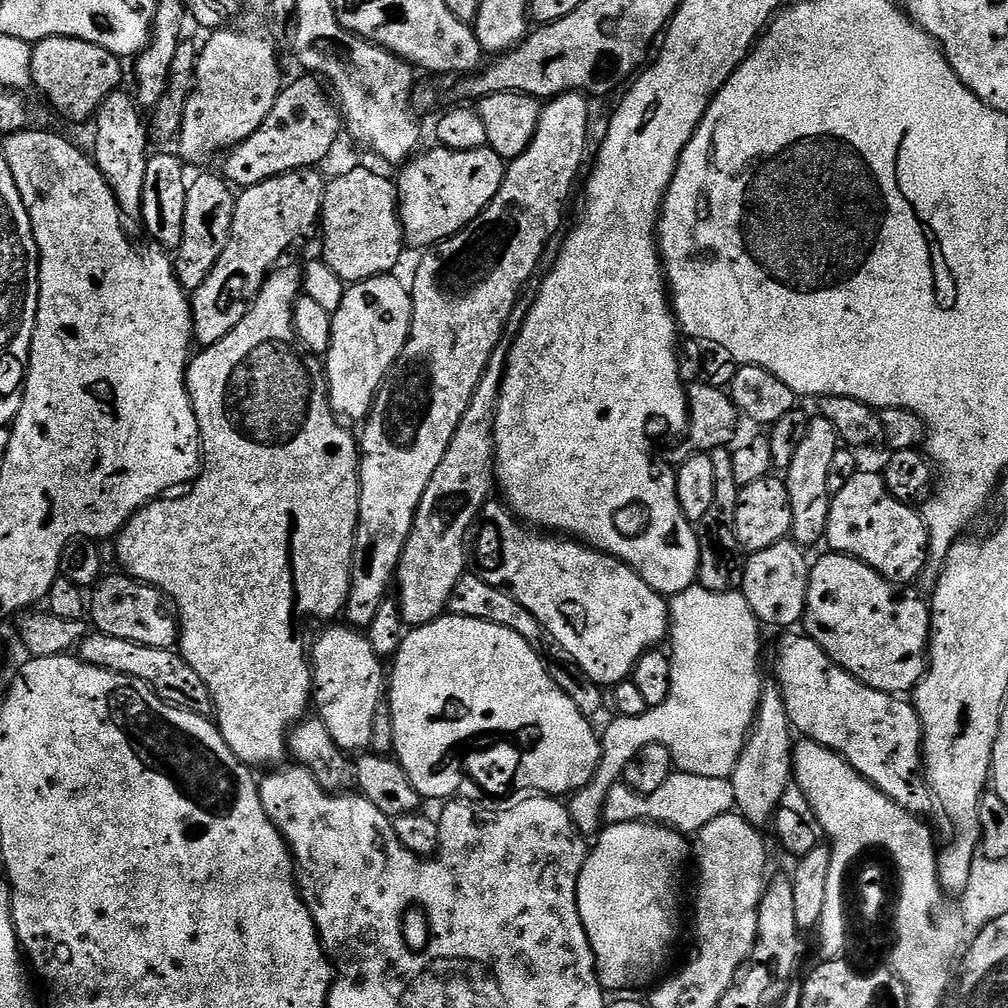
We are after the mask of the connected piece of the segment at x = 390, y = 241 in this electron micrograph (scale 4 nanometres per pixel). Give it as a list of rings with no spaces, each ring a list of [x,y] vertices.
[[[352,168],[327,181],[320,224],[324,228],[324,264],[330,266],[330,270],[338,274],[338,278],[348,286],[360,284],[375,276],[389,275],[393,271],[392,267],[399,262],[400,255],[406,251],[404,231],[400,226],[397,185],[368,168]]]

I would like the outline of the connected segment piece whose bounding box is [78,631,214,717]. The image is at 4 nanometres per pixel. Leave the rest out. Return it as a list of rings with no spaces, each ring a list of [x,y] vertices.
[[[93,631],[81,642],[78,656],[90,666],[98,666],[102,670],[117,672],[142,682],[159,700],[170,706],[199,716],[211,717],[213,715],[212,699],[206,690],[206,682],[202,682],[202,678],[194,674],[194,670],[179,651],[172,648],[138,646],[134,642],[126,642],[126,638],[110,638],[110,634]]]

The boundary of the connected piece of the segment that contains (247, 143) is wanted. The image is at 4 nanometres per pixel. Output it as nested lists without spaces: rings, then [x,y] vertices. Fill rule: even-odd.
[[[316,78],[304,79],[308,80],[296,80],[289,88],[288,85],[281,87],[274,110],[266,114],[266,122],[262,122],[262,126],[258,126],[250,138],[243,140],[223,157],[222,176],[229,185],[243,190],[287,172],[298,172],[302,168],[315,169],[320,166],[316,164],[322,163],[331,154],[340,132],[342,136],[342,117],[321,81]]]

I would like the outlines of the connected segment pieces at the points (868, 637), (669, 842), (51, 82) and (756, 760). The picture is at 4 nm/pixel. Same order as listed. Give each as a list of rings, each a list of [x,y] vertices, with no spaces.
[[[831,550],[825,551],[825,556],[820,556],[817,560],[811,561],[809,570],[808,589],[805,596],[805,610],[802,619],[803,631],[814,642],[818,642],[818,646],[822,646],[825,654],[833,660],[834,663],[842,670],[846,670],[854,678],[858,678],[858,682],[862,682],[866,686],[870,686],[879,692],[890,692],[893,694],[908,694],[915,689],[916,685],[924,678],[924,673],[930,667],[928,658],[928,646],[932,635],[932,613],[930,604],[927,599],[924,600],[915,592],[915,587],[912,586],[897,586],[892,584],[886,578],[882,578],[870,566],[866,566],[862,562],[858,562],[853,556],[843,556],[841,552]]]
[[[608,824],[595,837],[576,893],[601,988],[624,994],[627,988],[651,985],[661,975],[680,932],[680,879],[687,864],[689,837],[663,824]]]
[[[51,36],[35,41],[32,50],[32,83],[35,91],[40,91],[66,119],[91,121],[101,101],[121,87],[124,68],[120,64],[123,64],[121,57],[110,54],[110,50],[102,50],[102,46],[69,36]]]
[[[772,682],[769,684],[761,689],[756,720],[730,777],[736,799],[735,811],[761,830],[767,829],[767,824],[769,827],[773,823],[776,811],[785,803],[784,795],[788,792],[788,784],[790,788],[794,780],[794,734],[779,685]]]

